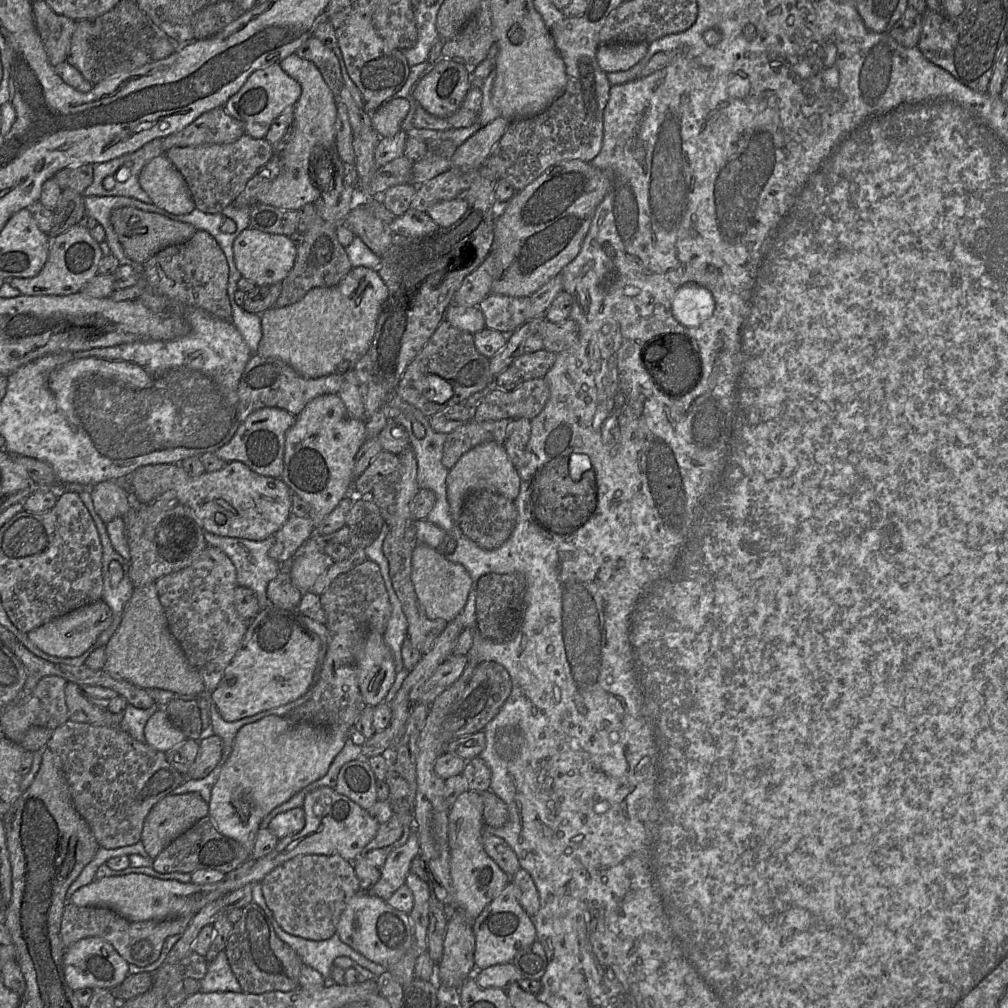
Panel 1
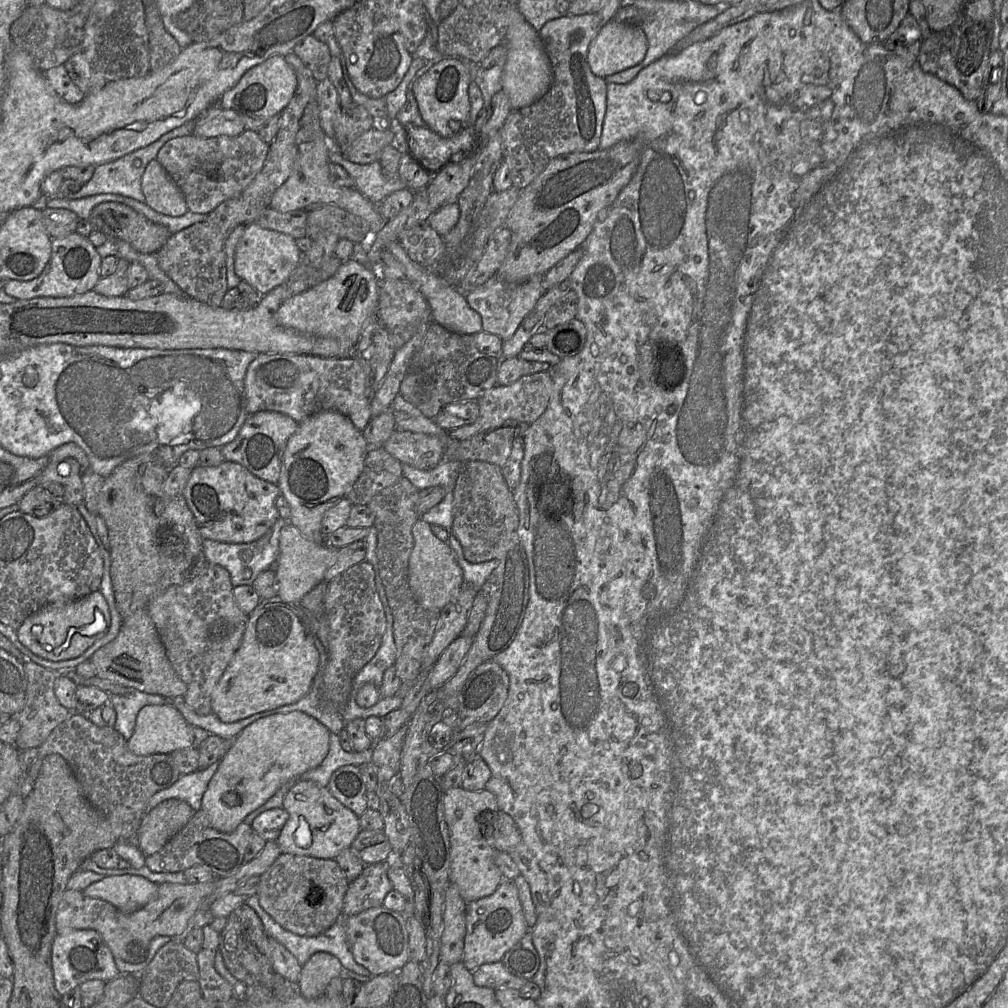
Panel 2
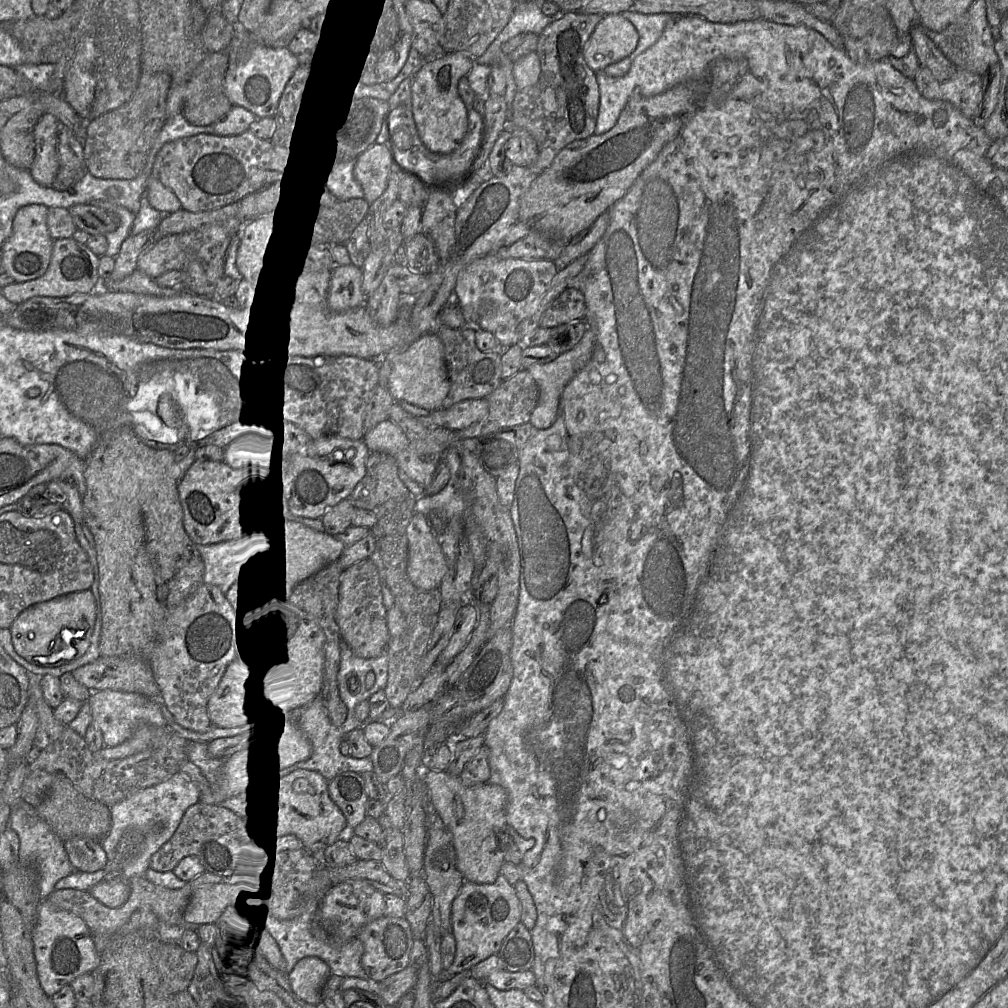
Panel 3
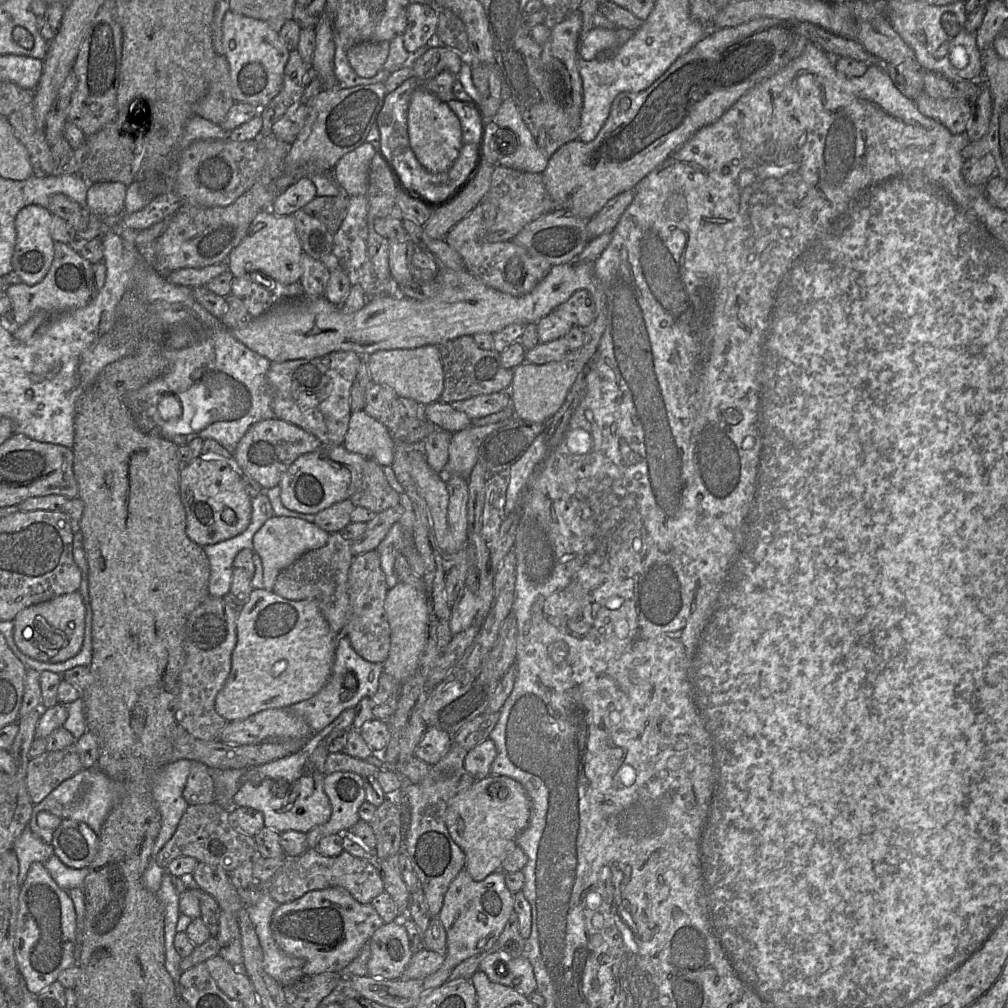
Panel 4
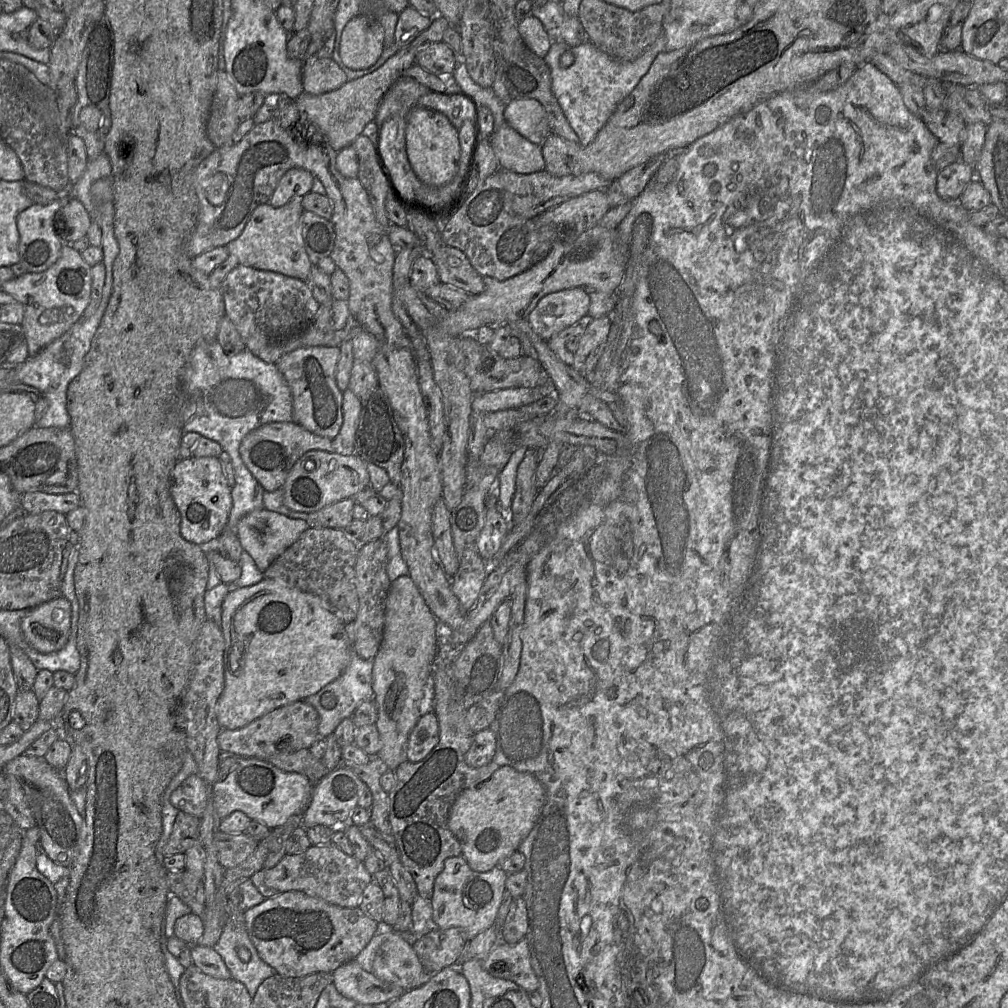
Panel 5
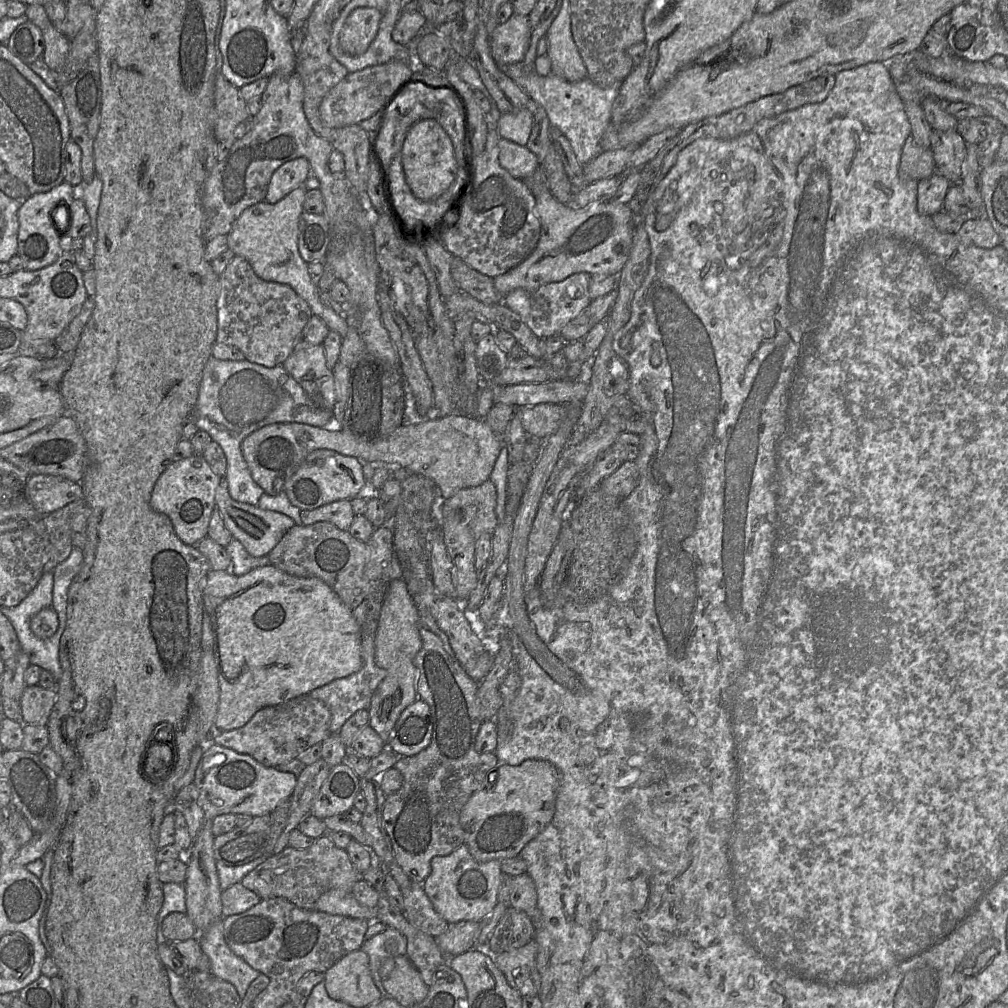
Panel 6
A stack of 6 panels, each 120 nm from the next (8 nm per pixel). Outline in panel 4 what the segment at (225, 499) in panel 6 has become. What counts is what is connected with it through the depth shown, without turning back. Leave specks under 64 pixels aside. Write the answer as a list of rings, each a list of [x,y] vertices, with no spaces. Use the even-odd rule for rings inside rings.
[[[286,516],[269,518],[255,533],[252,547],[253,553],[261,558],[264,589],[273,591],[273,586],[281,571],[288,568],[304,553],[324,546],[328,537],[328,532],[303,519]]]

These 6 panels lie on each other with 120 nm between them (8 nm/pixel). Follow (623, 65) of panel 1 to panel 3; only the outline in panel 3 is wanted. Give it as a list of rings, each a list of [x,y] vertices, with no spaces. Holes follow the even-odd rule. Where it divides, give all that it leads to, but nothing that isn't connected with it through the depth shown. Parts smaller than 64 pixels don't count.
[[[622,14],[604,15],[584,46],[584,59],[596,73],[631,55],[638,40],[637,29]]]

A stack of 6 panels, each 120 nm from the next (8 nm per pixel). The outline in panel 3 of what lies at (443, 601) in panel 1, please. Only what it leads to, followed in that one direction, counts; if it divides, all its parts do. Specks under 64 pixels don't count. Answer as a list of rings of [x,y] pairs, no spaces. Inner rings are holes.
[[[415,512],[406,528],[406,536],[409,580],[421,590],[438,589],[447,573],[447,563],[430,519]]]

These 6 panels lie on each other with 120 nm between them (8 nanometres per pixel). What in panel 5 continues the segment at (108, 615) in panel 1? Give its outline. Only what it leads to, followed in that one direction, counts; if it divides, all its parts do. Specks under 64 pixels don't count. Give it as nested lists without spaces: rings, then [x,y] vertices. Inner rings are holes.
[[[63,596],[31,609],[21,621],[26,643],[40,653],[61,650],[71,630],[71,603]]]

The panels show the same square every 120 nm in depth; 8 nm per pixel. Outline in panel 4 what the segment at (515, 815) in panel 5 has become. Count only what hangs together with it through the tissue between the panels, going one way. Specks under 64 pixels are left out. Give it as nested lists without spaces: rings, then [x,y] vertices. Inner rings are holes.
[[[490,774],[476,780],[449,802],[445,823],[453,841],[465,854],[465,870],[474,881],[501,870],[502,863],[517,845],[517,839],[530,822],[529,796],[521,783]]]

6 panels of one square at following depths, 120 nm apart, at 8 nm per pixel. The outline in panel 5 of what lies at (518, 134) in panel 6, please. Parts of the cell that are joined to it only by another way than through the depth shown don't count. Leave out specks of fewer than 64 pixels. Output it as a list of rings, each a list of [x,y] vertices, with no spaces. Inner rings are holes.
[[[511,99],[503,114],[510,127],[534,144],[541,145],[549,134],[545,111],[535,99]]]

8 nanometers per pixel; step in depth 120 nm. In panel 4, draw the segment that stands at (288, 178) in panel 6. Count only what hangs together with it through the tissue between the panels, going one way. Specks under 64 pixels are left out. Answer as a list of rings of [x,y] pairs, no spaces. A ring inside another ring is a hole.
[[[302,176],[275,198],[270,210],[277,216],[292,215],[316,196],[315,184],[308,176]]]

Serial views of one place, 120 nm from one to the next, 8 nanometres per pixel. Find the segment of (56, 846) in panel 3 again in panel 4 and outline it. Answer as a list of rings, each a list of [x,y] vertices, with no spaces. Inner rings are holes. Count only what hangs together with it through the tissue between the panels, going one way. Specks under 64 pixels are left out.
[[[28,825],[16,839],[13,850],[19,863],[19,886],[24,883],[32,863],[40,862],[44,864],[54,855],[51,844],[43,842],[29,829]]]

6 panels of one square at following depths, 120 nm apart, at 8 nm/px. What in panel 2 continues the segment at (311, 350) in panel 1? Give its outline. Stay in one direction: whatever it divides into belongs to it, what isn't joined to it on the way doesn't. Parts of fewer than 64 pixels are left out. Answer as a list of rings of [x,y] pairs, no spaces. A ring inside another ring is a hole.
[[[352,259],[344,261],[331,278],[284,301],[274,314],[275,322],[299,333],[332,337],[355,348],[367,321],[377,312],[378,278],[367,265]]]

